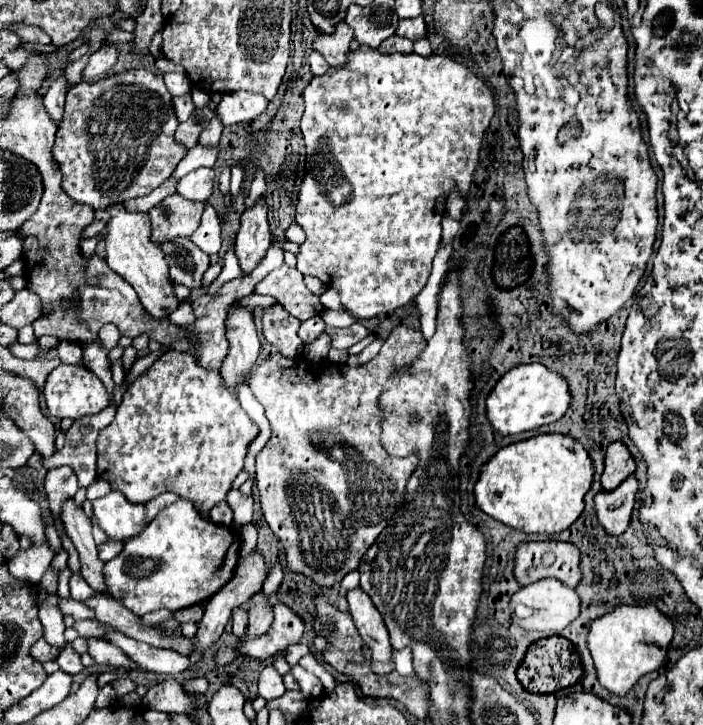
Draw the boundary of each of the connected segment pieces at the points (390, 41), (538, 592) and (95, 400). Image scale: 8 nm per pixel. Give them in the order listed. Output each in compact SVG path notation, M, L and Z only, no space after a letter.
M392 35L378 47L382 53L412 53L412 41L400 35Z
M540 579L534 585L520 587L510 597L510 609L514 623L526 631L542 631L548 635L558 635L568 623L572 623L580 613L580 599L574 589L562 585L558 579Z
M60 365L56 367L44 387L44 399L46 399L46 407L50 411L50 415L58 417L58 419L80 419L84 415L92 415L104 409L104 405L108 405L108 395L106 389L102 385L102 381L86 367L82 365Z

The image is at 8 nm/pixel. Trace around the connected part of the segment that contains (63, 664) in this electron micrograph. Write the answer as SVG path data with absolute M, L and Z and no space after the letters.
M70 645L64 651L60 651L56 663L58 663L64 673L70 673L70 675L76 675L76 673L80 673L84 669L84 665L80 663L80 655Z

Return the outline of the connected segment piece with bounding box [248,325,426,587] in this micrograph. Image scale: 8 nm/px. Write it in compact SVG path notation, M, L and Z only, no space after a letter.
M396 327L384 341L380 353L360 367L308 363L304 357L286 359L280 353L248 373L248 383L254 397L264 405L266 417L272 427L272 437L266 447L256 455L256 487L260 493L262 513L284 547L286 569L310 577L318 587L332 587L344 575L358 569L366 549L388 525L398 505L406 497L408 477L418 469L418 455L405 458L388 455L376 441L380 433L378 393L386 379L396 369L412 365L422 353L426 339L420 331L410 327Z

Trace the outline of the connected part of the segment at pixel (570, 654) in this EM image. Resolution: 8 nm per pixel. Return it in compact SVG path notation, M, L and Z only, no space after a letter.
M546 637L528 647L516 675L522 687L528 689L530 693L554 693L558 689L570 687L570 683L574 683L572 675L580 675L580 671L582 671L582 663L574 645L564 637Z

